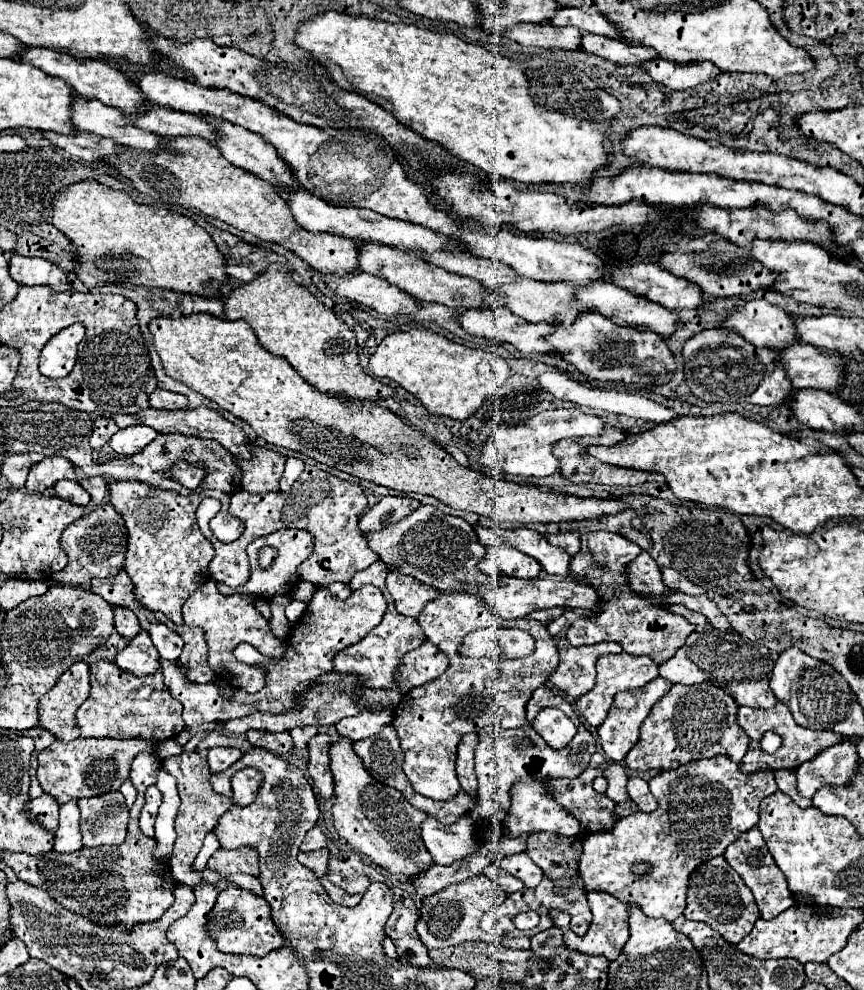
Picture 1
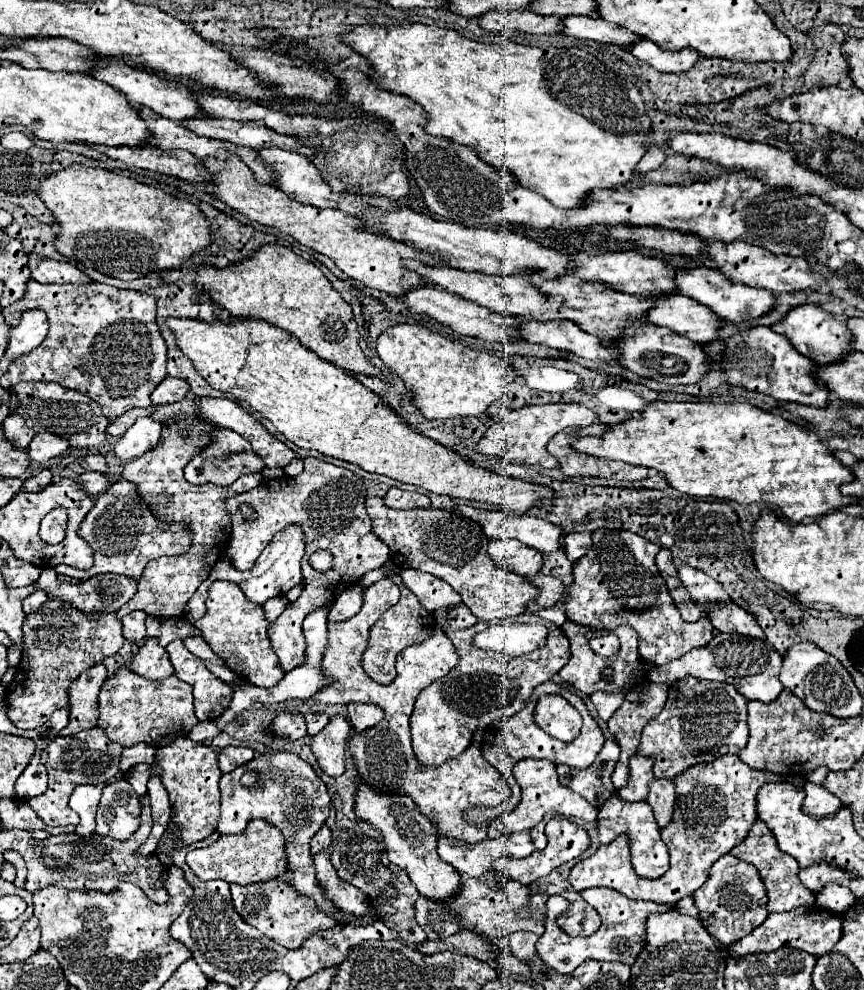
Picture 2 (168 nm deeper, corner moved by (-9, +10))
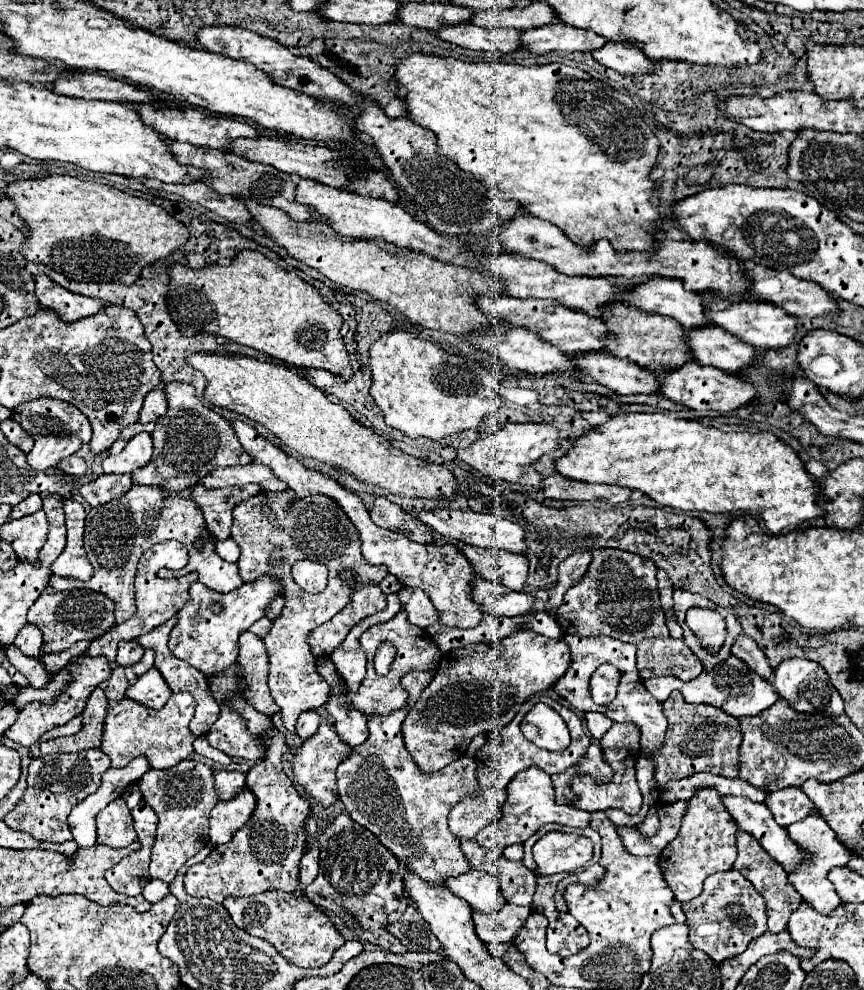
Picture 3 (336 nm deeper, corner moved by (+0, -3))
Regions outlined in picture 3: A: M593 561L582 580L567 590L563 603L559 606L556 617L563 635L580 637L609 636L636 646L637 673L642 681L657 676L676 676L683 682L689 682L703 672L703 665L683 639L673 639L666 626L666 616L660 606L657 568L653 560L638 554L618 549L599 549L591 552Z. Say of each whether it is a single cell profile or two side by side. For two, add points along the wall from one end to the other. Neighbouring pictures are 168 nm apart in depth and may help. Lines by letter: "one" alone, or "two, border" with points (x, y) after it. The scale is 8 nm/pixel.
A: one

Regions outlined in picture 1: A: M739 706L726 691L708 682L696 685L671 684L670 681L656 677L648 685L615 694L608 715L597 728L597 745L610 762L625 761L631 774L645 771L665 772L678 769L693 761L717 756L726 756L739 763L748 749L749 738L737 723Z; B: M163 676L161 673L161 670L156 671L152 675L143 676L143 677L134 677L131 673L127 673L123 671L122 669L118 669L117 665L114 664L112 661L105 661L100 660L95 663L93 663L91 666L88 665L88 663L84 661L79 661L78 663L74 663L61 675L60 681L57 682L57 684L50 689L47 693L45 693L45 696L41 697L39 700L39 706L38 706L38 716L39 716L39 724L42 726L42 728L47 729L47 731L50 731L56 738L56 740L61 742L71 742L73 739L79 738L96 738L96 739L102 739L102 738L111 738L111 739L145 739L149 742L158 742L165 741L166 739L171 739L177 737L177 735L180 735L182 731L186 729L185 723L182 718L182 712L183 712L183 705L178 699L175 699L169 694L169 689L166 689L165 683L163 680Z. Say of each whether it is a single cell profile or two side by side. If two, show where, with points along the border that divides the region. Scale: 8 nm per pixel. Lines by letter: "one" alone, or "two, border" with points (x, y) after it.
A: two, border (672, 684), (642, 721), (639, 726), (638, 739), (626, 753), (624, 759)
B: two, border (90, 666), (89, 694), (78, 707), (75, 714), (76, 726), (80, 735)

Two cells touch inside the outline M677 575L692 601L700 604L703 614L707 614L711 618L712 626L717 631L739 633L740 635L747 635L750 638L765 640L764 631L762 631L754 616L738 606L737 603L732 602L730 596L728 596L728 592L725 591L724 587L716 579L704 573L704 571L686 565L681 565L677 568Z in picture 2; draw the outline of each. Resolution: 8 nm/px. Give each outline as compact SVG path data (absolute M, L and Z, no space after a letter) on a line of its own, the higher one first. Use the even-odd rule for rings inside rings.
M681 565L677 568L677 575L692 601L700 604L703 614L708 614L708 602L730 602L730 596L720 582L704 571Z
M732 600L730 602L708 602L706 606L709 610L707 616L711 618L712 626L717 631L739 633L750 638L765 640L764 631L754 616Z

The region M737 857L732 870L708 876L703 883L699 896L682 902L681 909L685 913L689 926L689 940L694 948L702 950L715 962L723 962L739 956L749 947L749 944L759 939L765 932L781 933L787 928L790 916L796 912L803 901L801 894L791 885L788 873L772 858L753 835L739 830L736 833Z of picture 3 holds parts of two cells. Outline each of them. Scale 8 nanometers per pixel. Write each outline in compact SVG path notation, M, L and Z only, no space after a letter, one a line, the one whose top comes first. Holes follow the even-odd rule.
M739 830L736 833L737 857L732 870L737 870L743 874L747 880L751 881L753 887L765 900L766 914L768 917L768 932L773 934L781 933L787 928L790 916L796 912L803 901L801 894L791 885L788 879L788 873L785 872L777 861L772 858L761 846L753 835Z
M737 870L708 876L701 894L693 900L682 902L681 909L685 913L693 947L702 950L718 963L739 956L753 940L768 932L765 900L751 881Z

